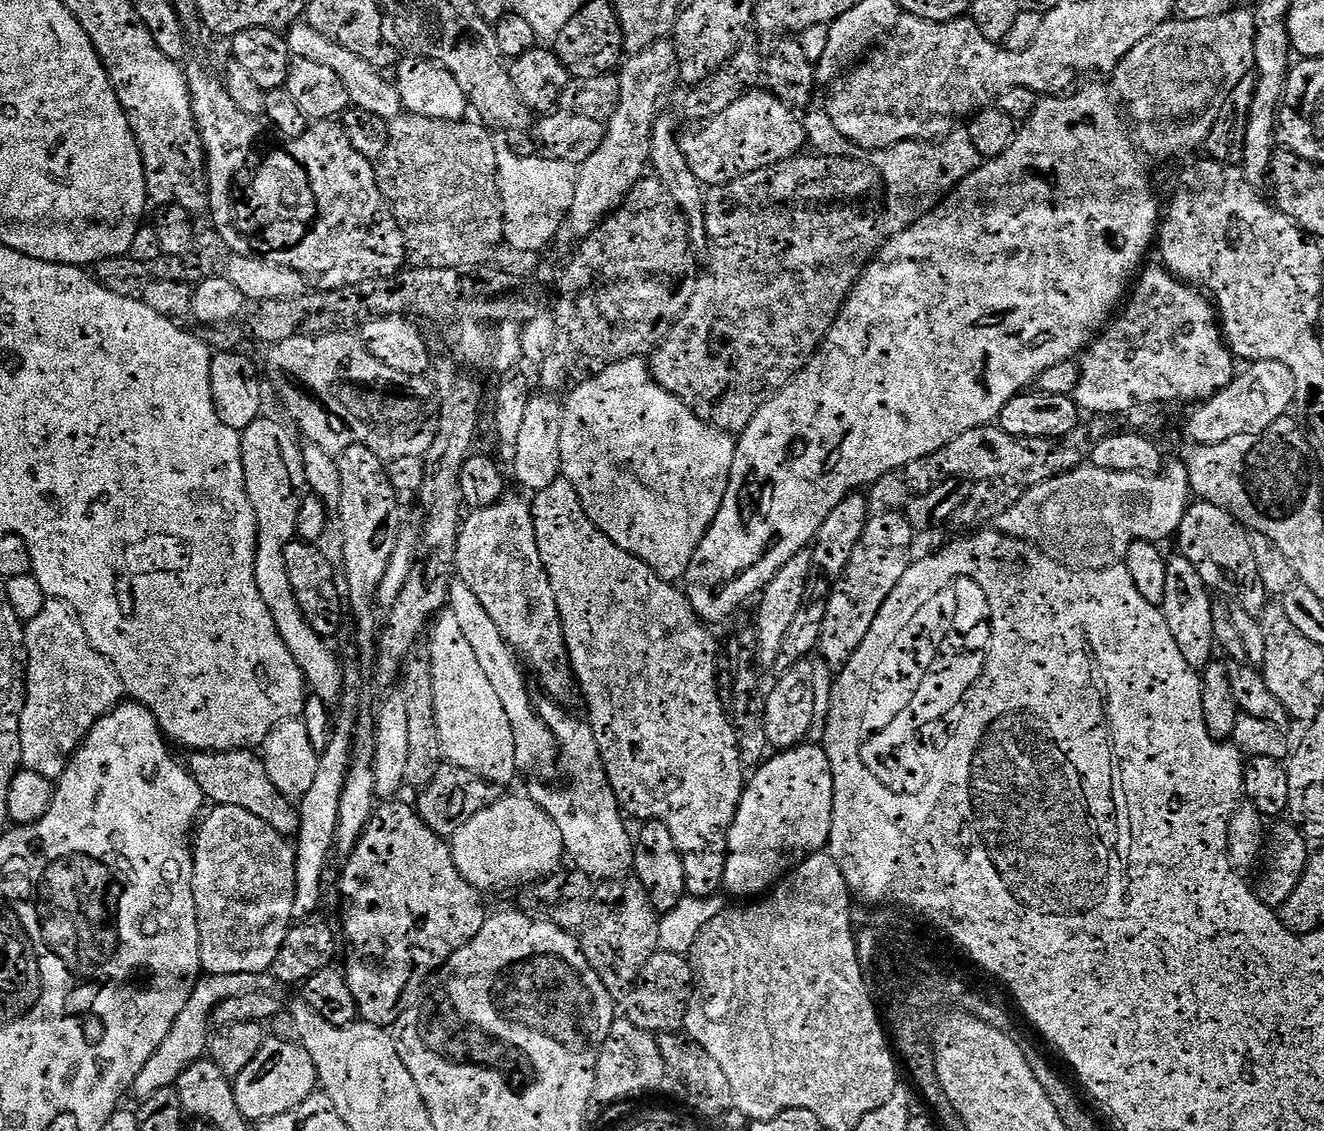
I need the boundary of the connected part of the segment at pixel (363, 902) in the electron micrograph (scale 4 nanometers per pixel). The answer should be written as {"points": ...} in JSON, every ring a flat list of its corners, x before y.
{"points":[[384,802,376,808,380,814,380,880,338,880,338,890,340,890,341,898,344,899,344,936,348,939,346,975,350,994,354,994,359,1019,365,1024,377,1024,379,1028,385,1030,391,1029,391,1024,396,1024,403,1018,404,1011,412,1004,412,995,420,987,421,991,429,977,436,973,458,949,466,946,480,933,486,919,484,900,480,897,483,896,481,889,470,886,470,882,466,882,466,878,458,874,458,866,454,866,449,841,434,830,430,830,430,826,426,826,426,822,411,803,396,803,400,802]]}

